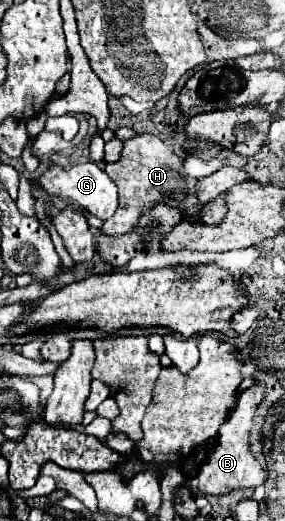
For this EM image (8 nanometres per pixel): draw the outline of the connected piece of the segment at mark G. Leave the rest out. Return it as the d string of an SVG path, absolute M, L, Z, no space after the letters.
M80 163L74 165L70 169L48 169L38 177L38 183L42 185L42 189L50 195L50 197L62 197L62 199L70 199L70 203L80 209L80 211L88 211L94 217L106 221L114 215L116 207L118 207L118 193L116 193L116 185L114 181L104 173L104 169L100 169L96 163Z

